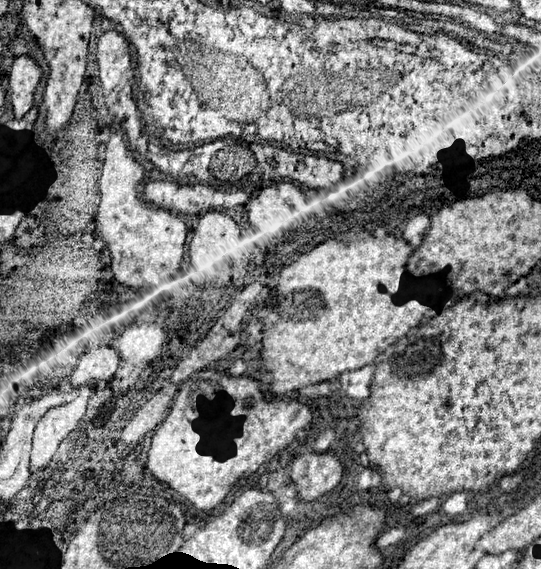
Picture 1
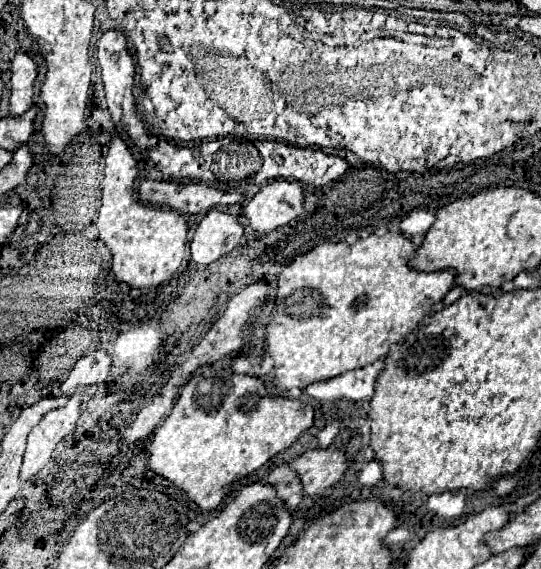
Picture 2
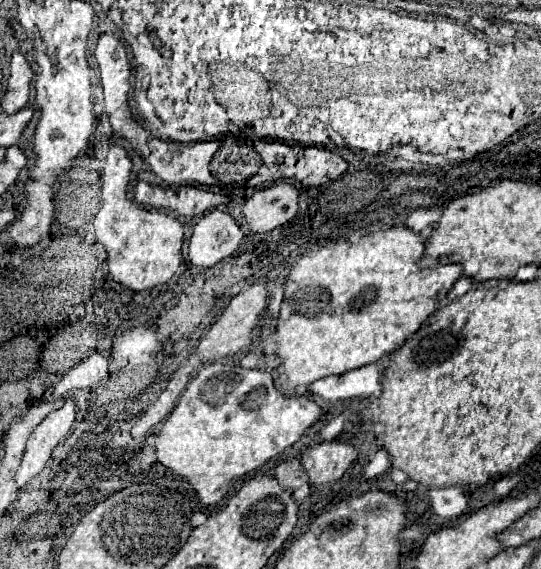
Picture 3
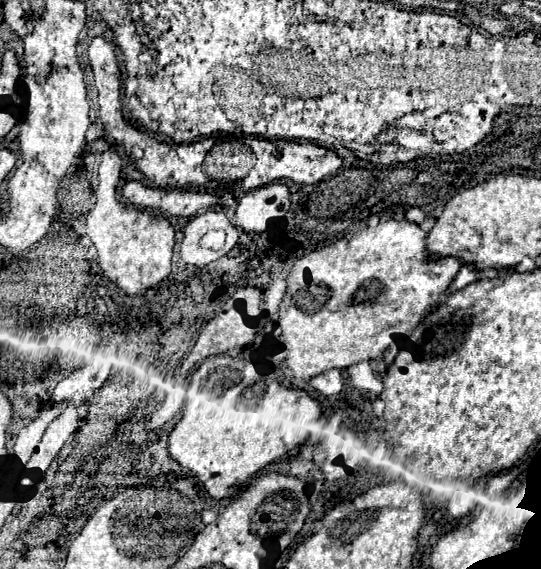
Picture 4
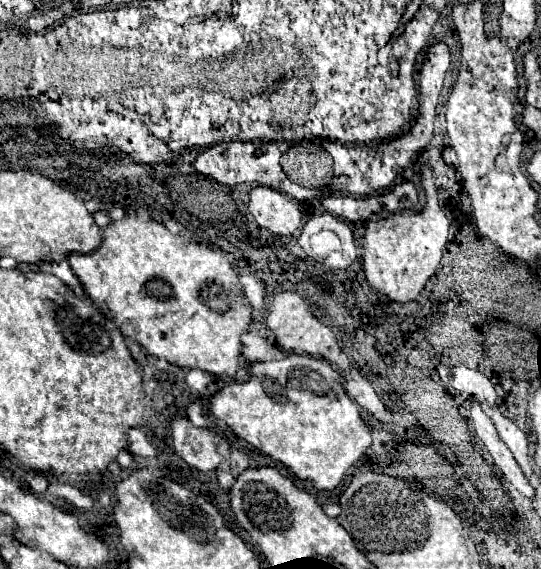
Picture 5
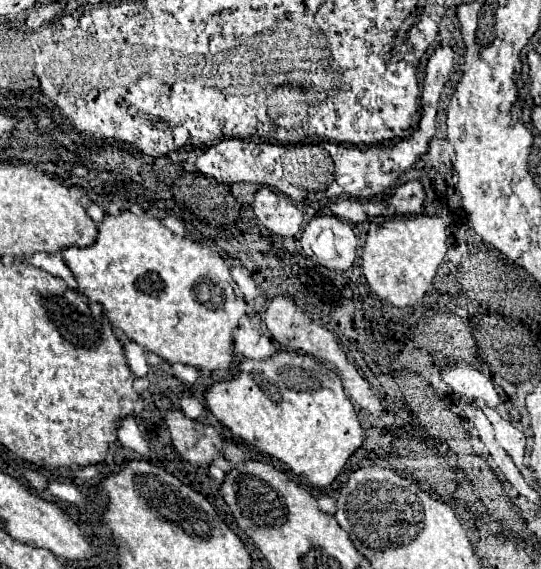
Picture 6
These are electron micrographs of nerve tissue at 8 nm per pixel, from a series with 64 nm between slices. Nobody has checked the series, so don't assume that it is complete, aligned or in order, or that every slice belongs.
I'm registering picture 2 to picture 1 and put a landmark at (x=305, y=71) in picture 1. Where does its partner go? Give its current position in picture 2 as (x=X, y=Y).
(x=309, y=68)

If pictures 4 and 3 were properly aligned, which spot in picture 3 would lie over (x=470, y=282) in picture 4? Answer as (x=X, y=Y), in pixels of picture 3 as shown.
(x=475, y=284)

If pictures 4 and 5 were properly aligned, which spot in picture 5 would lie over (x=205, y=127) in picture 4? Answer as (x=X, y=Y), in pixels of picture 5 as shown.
(x=330, y=129)

